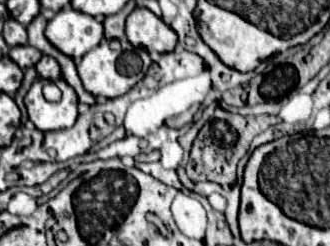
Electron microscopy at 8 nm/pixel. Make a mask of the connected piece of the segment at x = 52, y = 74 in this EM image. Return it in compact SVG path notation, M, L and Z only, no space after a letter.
M42 56L40 62L36 64L36 70L46 80L58 80L60 78L60 66L52 56Z

